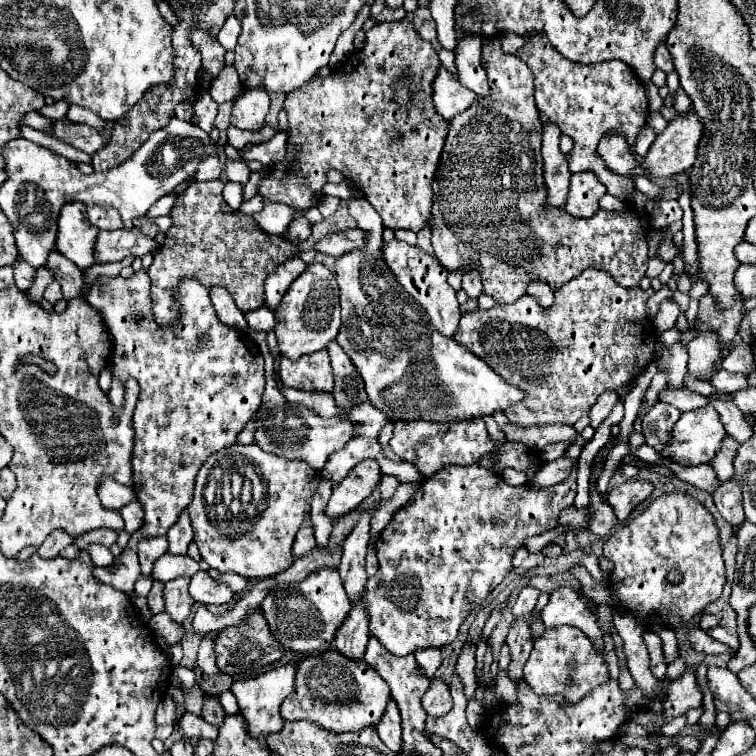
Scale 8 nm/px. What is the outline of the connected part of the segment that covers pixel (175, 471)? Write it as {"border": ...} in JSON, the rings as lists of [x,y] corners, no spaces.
{"border":[[[143,269],[137,271],[137,273],[133,273],[133,277],[129,277],[129,279],[123,279],[123,277],[99,277],[99,281],[97,281],[97,283],[91,287],[91,291],[85,295],[85,299],[87,299],[95,309],[101,311],[101,315],[103,315],[107,327],[109,327],[109,335],[111,335],[111,341],[113,341],[113,351],[111,351],[111,359],[109,359],[109,363],[111,363],[111,367],[113,367],[113,377],[121,379],[123,383],[133,377],[133,379],[137,379],[139,385],[141,385],[141,395],[139,395],[137,407],[135,407],[135,411],[133,411],[133,429],[135,429],[135,437],[133,437],[133,439],[135,439],[135,445],[133,445],[133,459],[131,459],[131,463],[133,463],[133,489],[135,489],[135,493],[137,493],[137,497],[139,497],[139,501],[141,501],[141,505],[143,505],[143,509],[145,509],[145,523],[143,523],[143,527],[141,527],[137,533],[131,535],[129,549],[117,559],[119,565],[117,565],[115,569],[109,569],[109,567],[95,567],[95,569],[93,569],[95,579],[99,579],[99,581],[103,581],[103,583],[107,583],[107,585],[111,585],[111,587],[123,591],[123,593],[133,593],[133,583],[135,583],[137,577],[141,575],[139,559],[137,559],[137,547],[135,547],[137,541],[143,539],[143,537],[165,535],[165,533],[169,531],[169,527],[175,525],[175,521],[179,519],[179,513],[183,513],[183,509],[193,501],[193,487],[195,487],[195,477],[197,477],[199,467],[207,461],[207,457],[211,457],[211,455],[217,453],[219,449],[225,449],[227,445],[233,445],[233,443],[235,443],[239,431],[245,427],[245,423],[247,423],[247,421],[255,415],[255,411],[259,409],[259,405],[261,405],[261,395],[263,395],[263,391],[265,391],[263,355],[261,355],[257,343],[255,343],[247,333],[237,331],[237,329],[233,329],[233,327],[227,327],[227,325],[223,325],[223,323],[217,319],[215,309],[213,309],[213,303],[211,303],[211,299],[209,299],[209,289],[203,289],[203,285],[199,285],[199,281],[195,281],[195,279],[187,279],[187,281],[181,281],[181,283],[179,283],[179,325],[175,325],[175,327],[171,325],[171,329],[159,327],[159,325],[155,323],[155,319],[153,319],[153,305],[151,305],[149,295],[151,295],[151,279],[149,279],[149,275],[147,275]]]}

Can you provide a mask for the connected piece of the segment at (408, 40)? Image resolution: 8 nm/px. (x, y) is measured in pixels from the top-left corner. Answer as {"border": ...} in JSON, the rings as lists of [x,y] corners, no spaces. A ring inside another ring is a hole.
{"border":[[[407,19],[373,25],[367,31],[361,55],[365,59],[355,59],[353,53],[341,69],[333,71],[329,77],[323,77],[321,81],[319,77],[315,77],[315,81],[311,79],[307,85],[303,85],[303,89],[295,89],[295,93],[289,93],[285,99],[283,109],[287,111],[289,119],[287,155],[283,161],[275,163],[271,170],[263,175],[259,195],[263,197],[263,203],[283,203],[297,209],[297,215],[287,227],[287,237],[291,237],[291,241],[303,243],[311,235],[311,223],[305,219],[305,213],[311,207],[315,207],[317,201],[323,197],[321,189],[327,183],[329,169],[337,169],[347,179],[353,179],[363,191],[363,197],[383,217],[383,225],[389,229],[409,229],[417,233],[431,217],[431,183],[449,129],[449,123],[435,113],[431,101],[431,85],[441,61],[433,45],[421,39],[415,31],[415,25]],[[403,69],[407,69],[407,73],[415,73],[415,101],[411,101],[407,109],[403,109],[395,101],[393,89],[395,77],[399,77]]]}

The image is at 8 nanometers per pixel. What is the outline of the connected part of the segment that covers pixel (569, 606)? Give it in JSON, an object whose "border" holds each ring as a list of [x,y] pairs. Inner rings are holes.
{"border":[[[561,587],[551,593],[549,603],[541,611],[541,621],[545,629],[559,625],[577,627],[579,631],[587,633],[587,637],[591,637],[591,641],[595,643],[595,651],[603,649],[603,635],[587,601],[581,599],[571,587]]]}

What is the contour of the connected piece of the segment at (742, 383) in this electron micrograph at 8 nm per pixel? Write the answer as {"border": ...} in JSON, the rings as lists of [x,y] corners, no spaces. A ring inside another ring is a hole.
{"border":[[[721,369],[721,371],[717,371],[715,377],[711,379],[711,385],[713,385],[717,391],[733,393],[733,391],[739,391],[739,389],[745,389],[745,387],[747,387],[747,377],[737,375],[737,373],[729,373],[729,371]]]}

